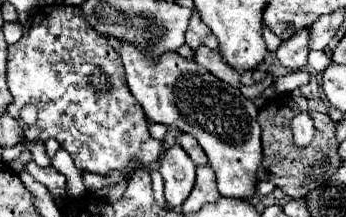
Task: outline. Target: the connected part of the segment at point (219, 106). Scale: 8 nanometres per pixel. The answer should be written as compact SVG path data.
M121 42L119 56L125 66L125 80L135 100L145 110L151 122L179 128L201 144L209 158L209 166L217 174L221 196L251 198L255 194L255 172L263 158L259 124L253 100L247 100L239 88L223 84L211 72L197 66L195 60L183 58L177 52L151 58L147 48L133 42Z

